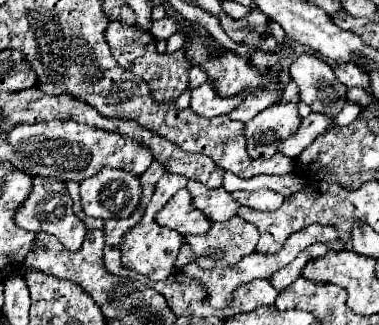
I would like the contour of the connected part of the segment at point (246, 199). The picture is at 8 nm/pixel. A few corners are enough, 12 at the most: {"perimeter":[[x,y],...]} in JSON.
{"perimeter":[[269,189],[235,191],[241,205],[275,211],[285,197]]}

